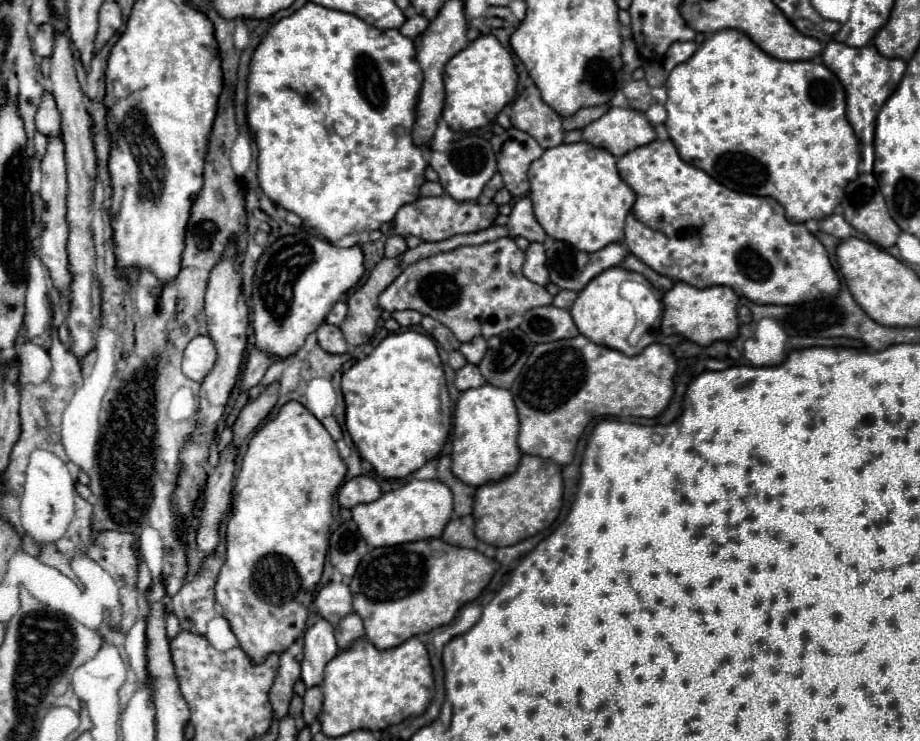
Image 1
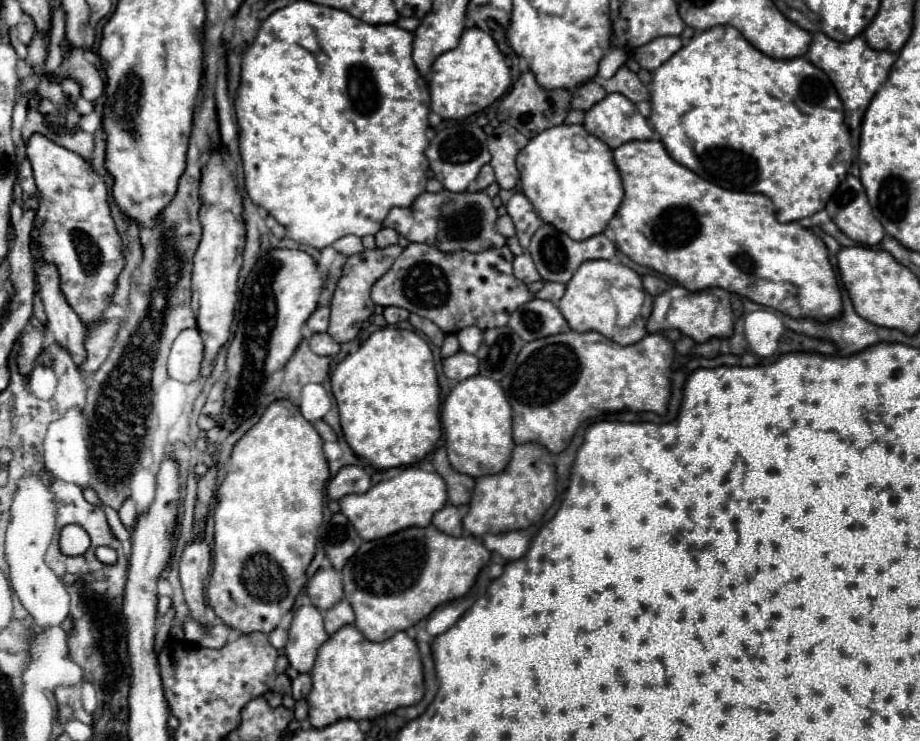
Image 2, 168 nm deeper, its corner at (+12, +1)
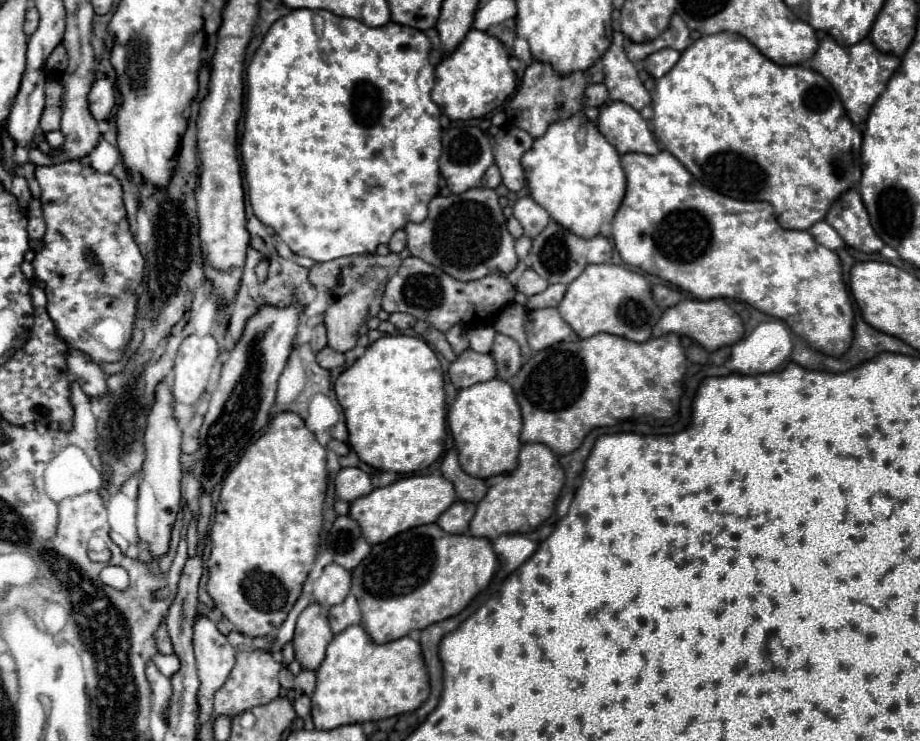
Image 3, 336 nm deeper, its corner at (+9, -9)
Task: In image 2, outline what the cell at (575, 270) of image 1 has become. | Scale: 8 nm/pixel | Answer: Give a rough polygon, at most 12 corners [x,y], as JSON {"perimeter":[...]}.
{"perimeter":[[544,223],[528,253],[544,281],[568,283],[590,259],[614,259],[598,233],[574,241]]}

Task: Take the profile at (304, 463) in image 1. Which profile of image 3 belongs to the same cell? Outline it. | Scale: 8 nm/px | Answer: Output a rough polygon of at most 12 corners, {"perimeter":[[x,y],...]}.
{"perimeter":[[277,413],[227,475],[207,591],[267,637],[317,557],[325,447]]}

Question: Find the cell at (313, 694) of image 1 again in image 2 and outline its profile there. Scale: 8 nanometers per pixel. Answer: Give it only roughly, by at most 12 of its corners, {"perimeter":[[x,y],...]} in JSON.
{"perimeter":[[308,673],[292,681],[292,697],[306,699],[312,689]]}

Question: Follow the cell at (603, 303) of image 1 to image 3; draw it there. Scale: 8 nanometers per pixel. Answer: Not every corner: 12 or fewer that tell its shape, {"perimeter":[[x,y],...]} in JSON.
{"perimeter":[[587,265],[557,309],[581,339],[651,337],[647,279]]}

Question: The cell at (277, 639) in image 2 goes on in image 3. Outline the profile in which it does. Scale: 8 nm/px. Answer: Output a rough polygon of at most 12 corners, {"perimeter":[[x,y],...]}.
{"perimeter":[[305,599],[291,609],[277,629],[271,651],[281,649],[293,639],[297,617],[305,609]]}

